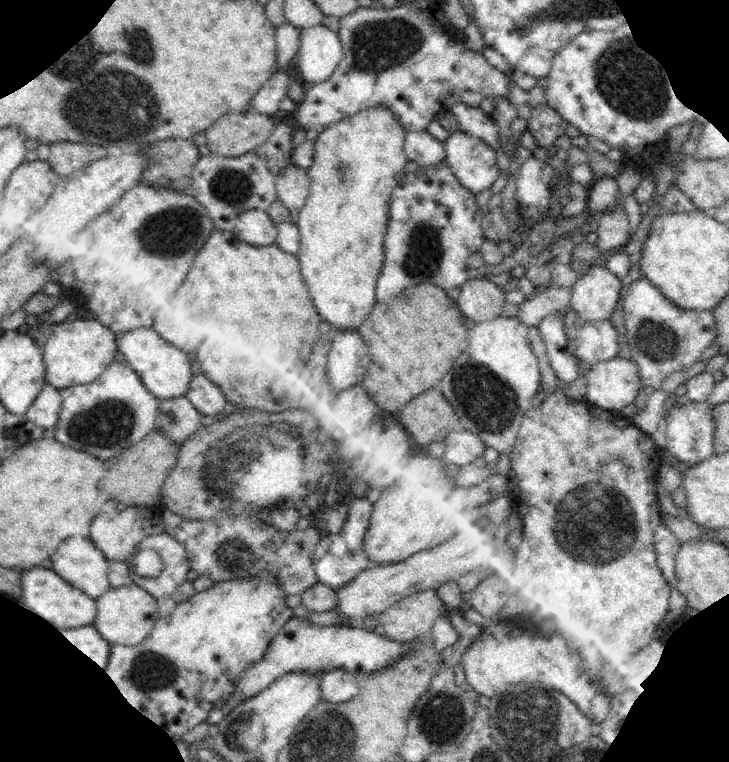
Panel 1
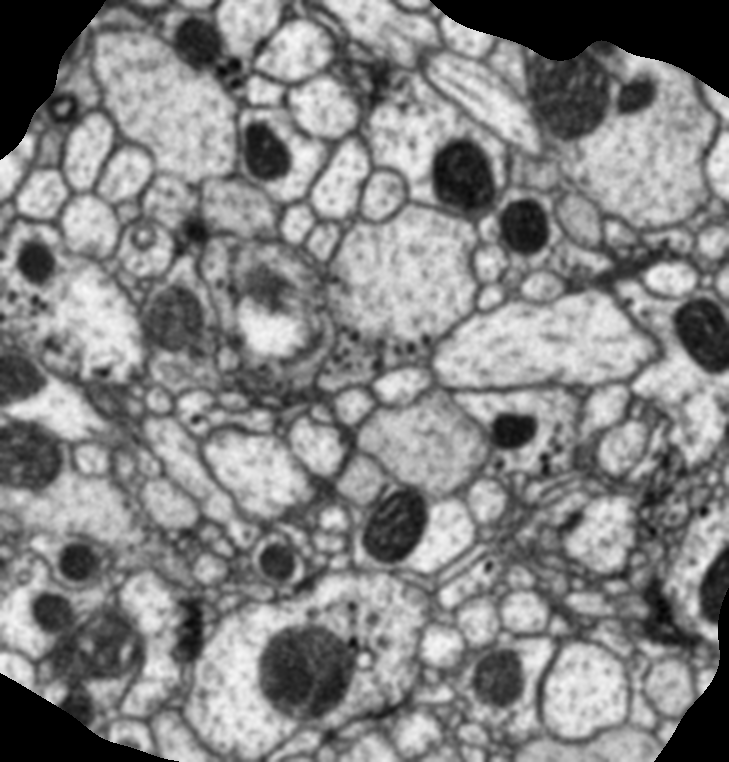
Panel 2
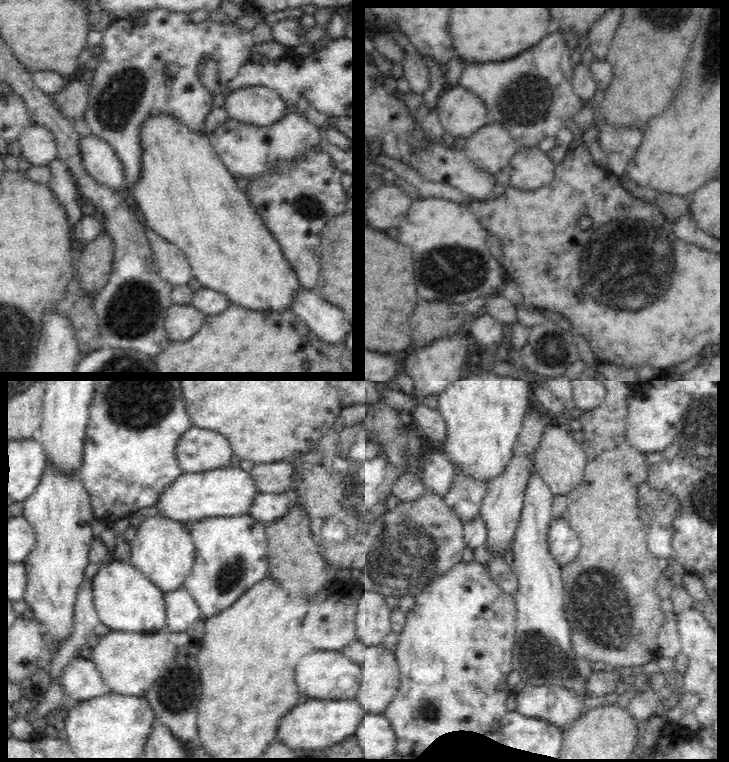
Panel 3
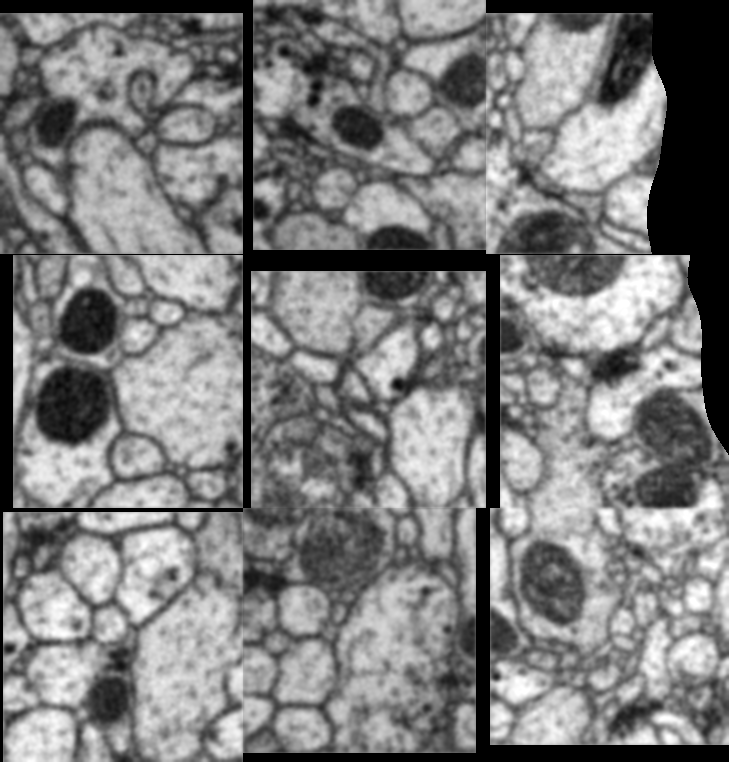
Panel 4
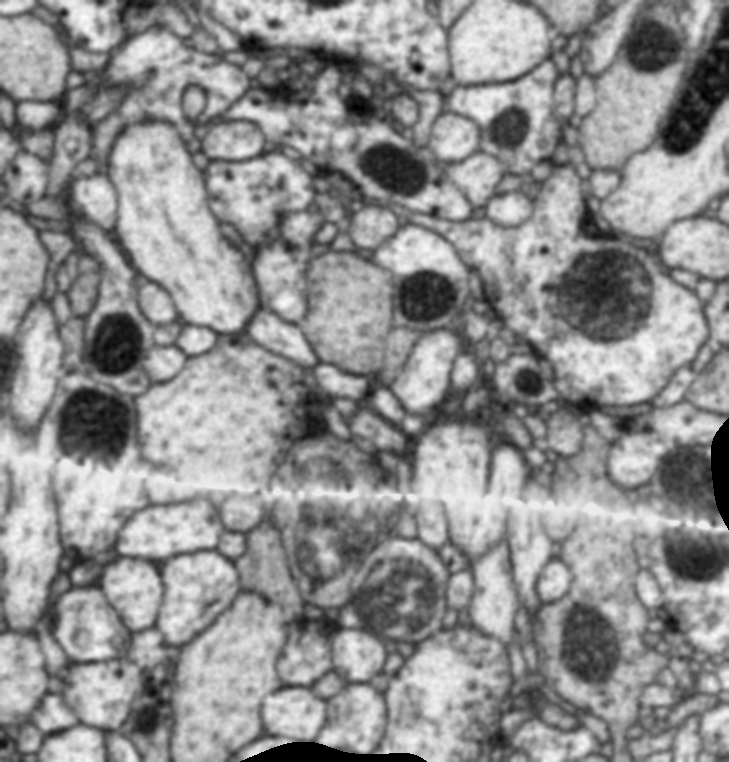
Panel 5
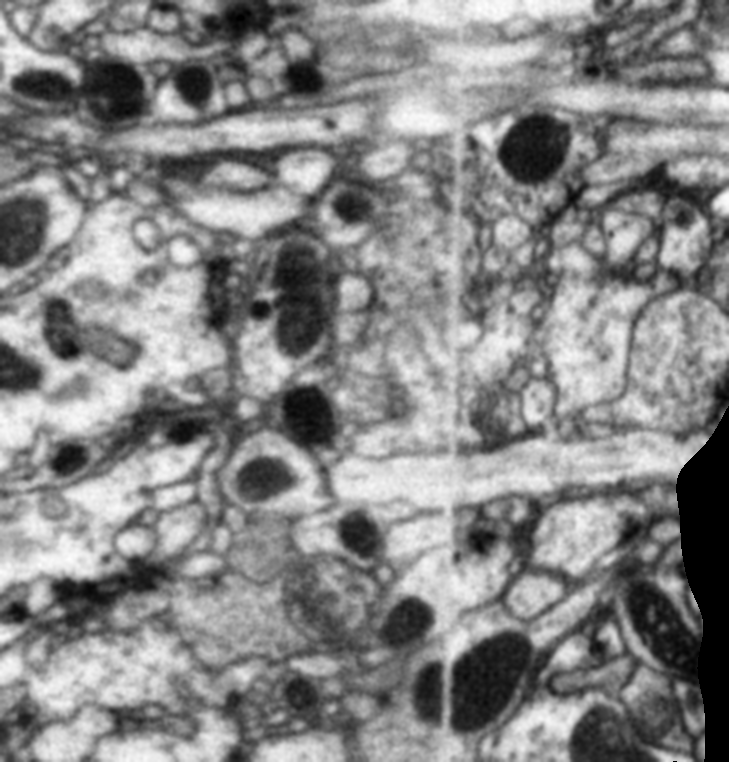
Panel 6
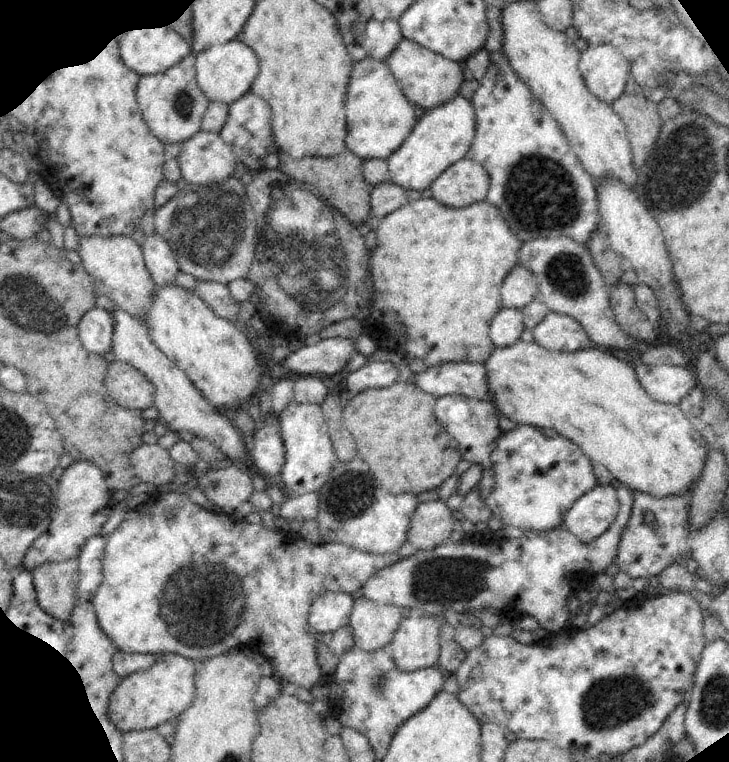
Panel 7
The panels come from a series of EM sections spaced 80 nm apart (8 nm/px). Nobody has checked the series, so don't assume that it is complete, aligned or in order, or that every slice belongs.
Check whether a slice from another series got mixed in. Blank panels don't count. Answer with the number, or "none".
6

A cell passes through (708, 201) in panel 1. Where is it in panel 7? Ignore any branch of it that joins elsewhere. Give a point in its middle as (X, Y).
(535, 761)

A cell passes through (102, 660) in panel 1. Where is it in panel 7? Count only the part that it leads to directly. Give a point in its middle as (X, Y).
(152, 47)

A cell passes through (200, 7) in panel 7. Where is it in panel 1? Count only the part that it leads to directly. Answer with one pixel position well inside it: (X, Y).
(49, 598)

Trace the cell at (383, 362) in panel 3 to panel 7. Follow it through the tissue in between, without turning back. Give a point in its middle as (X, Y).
(381, 373)

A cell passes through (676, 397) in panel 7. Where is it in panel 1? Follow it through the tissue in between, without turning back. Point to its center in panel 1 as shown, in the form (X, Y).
(320, 53)

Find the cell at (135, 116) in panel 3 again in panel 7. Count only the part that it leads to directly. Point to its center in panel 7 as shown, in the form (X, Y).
(645, 552)

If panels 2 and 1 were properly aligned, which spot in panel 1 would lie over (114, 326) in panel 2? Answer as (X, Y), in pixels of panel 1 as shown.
(224, 618)

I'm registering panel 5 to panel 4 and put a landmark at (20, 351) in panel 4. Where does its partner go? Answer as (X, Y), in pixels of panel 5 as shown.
(47, 370)

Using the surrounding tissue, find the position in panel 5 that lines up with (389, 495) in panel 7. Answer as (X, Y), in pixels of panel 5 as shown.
(389, 272)

